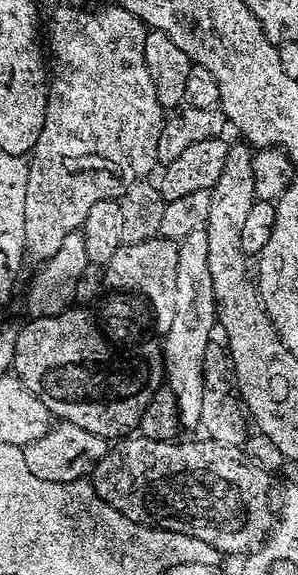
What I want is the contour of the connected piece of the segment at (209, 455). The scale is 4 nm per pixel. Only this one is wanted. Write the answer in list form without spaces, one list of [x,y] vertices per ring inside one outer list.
[[[124,437],[119,441],[113,442],[108,448],[106,457],[98,464],[91,473],[90,482],[102,501],[106,501],[118,513],[122,513],[130,521],[143,523],[145,527],[155,527],[157,525],[164,528],[165,531],[174,531],[176,533],[186,533],[190,537],[198,537],[200,541],[206,541],[208,545],[217,551],[228,555],[247,556],[256,550],[261,543],[269,538],[270,532],[274,526],[274,495],[272,499],[272,483],[268,480],[268,475],[256,463],[251,463],[240,447],[231,447],[222,445],[218,441],[207,437],[196,439],[193,443],[180,443],[181,441],[169,441],[166,439],[145,439],[143,437]]]

